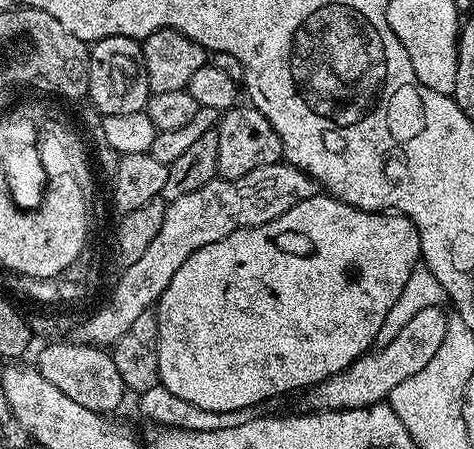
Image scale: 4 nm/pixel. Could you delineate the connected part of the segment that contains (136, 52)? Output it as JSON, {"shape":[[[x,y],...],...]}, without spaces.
{"shape":[[[113,36],[93,41],[89,49],[88,100],[92,107],[102,116],[143,111],[152,93],[141,43],[127,36]]]}

